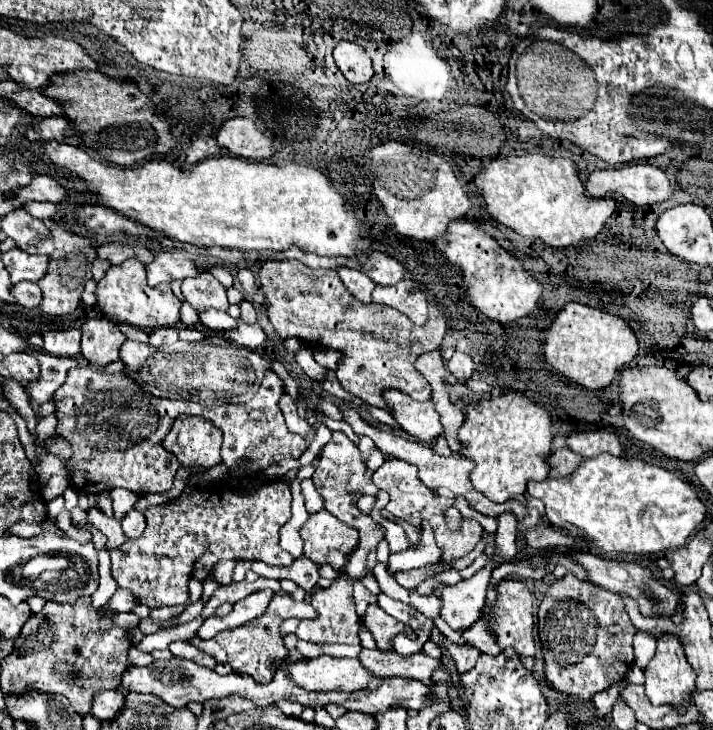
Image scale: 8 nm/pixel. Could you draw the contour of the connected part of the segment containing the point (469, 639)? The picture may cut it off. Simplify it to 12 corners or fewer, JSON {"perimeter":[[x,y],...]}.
{"perimeter":[[483,620],[463,632],[463,642],[489,656],[499,654],[495,636]]}

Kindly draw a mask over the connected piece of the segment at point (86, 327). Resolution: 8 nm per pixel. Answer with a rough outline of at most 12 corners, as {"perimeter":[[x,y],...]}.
{"perimeter":[[107,318],[81,326],[81,354],[99,368],[119,360],[125,334]]}

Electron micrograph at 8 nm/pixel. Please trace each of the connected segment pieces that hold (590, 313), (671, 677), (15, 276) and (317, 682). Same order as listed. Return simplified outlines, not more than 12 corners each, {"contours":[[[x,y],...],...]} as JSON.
{"contours":[[[567,302],[545,330],[551,370],[587,390],[637,356],[625,320]],[[659,634],[645,666],[651,704],[683,712],[695,690],[677,634]],[[19,248],[1,254],[11,282],[37,282],[47,272],[47,256]],[[319,656],[289,664],[313,692],[375,690],[359,660]]]}

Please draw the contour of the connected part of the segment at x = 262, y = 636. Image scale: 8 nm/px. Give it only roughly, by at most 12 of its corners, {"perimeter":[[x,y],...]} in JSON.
{"perimeter":[[277,590],[261,618],[191,644],[239,674],[269,682],[287,648],[283,620],[315,616]]}

